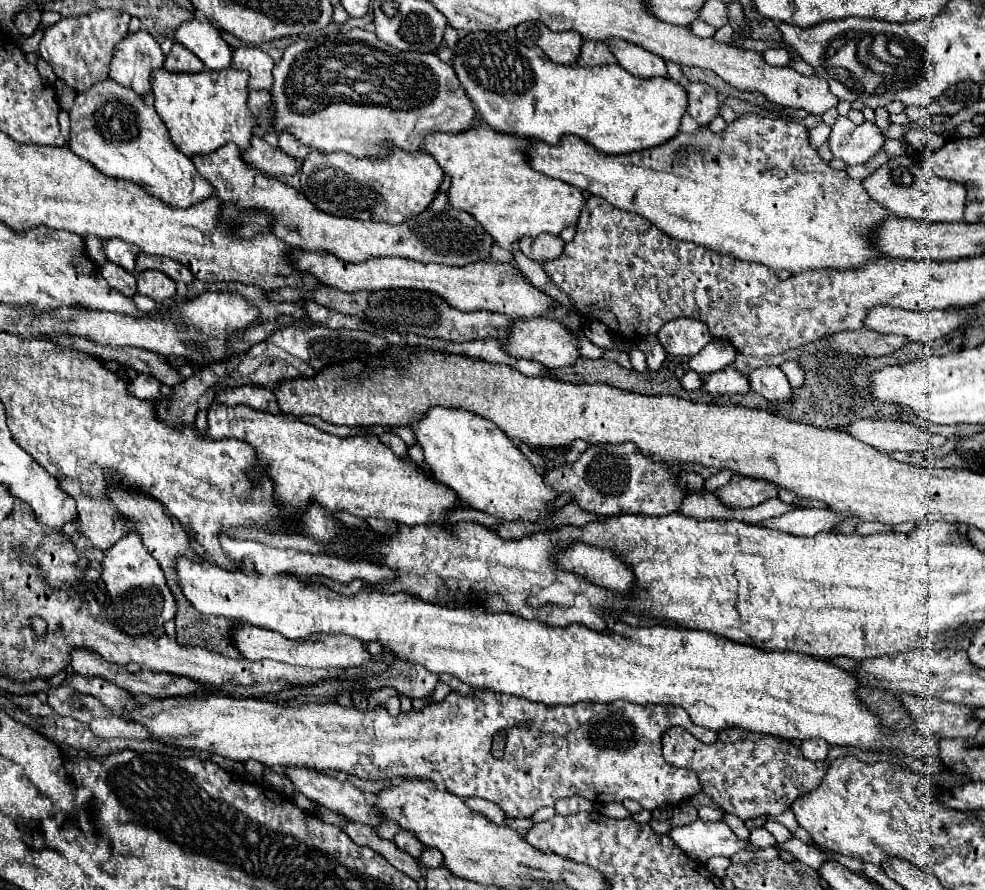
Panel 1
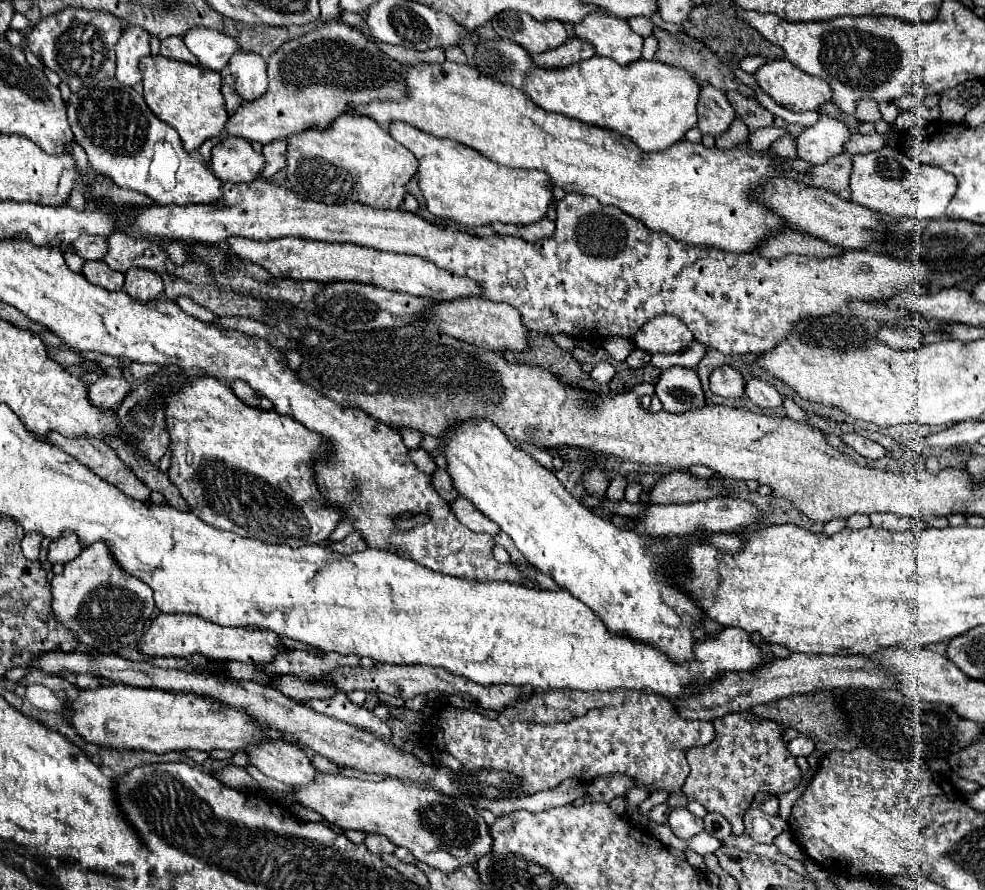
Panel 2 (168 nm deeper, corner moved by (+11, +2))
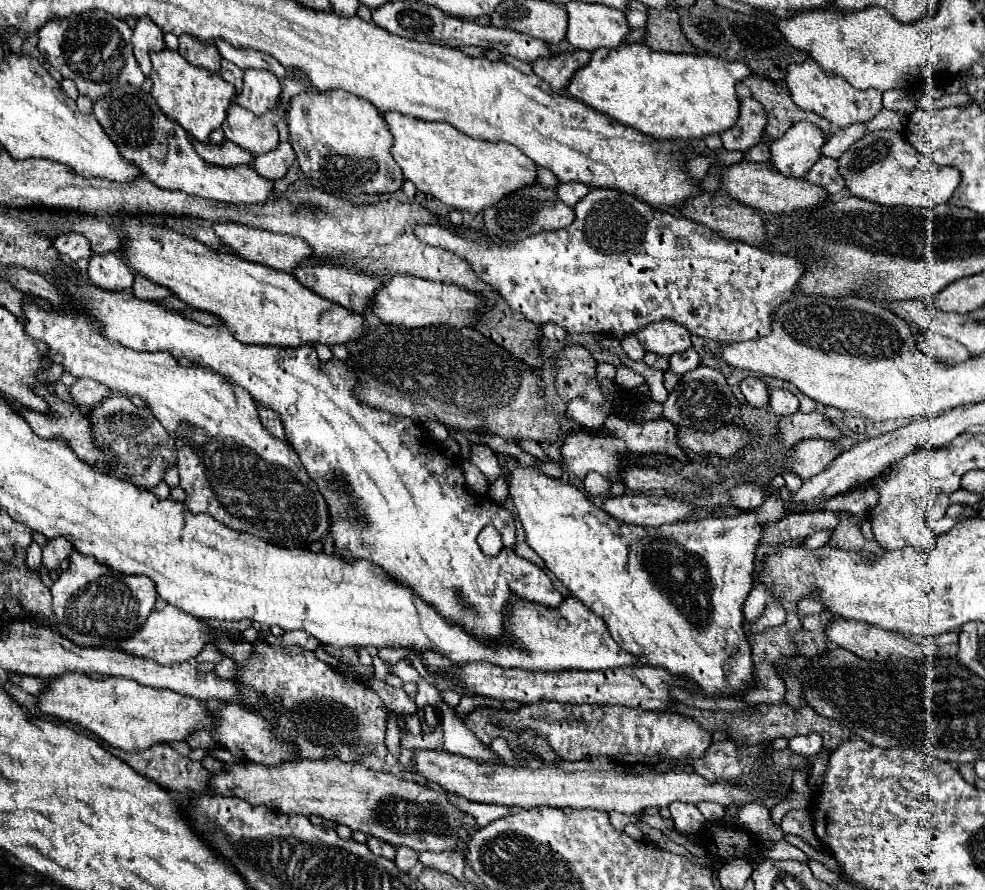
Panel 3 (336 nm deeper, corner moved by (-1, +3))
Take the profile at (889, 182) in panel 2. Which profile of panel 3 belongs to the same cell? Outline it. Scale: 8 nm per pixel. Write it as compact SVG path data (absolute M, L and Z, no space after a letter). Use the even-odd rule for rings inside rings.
M893 130L867 132L861 140L853 142L837 162L849 192L883 206L933 208L947 202L961 182L957 168L935 164L929 156L915 150L901 132Z

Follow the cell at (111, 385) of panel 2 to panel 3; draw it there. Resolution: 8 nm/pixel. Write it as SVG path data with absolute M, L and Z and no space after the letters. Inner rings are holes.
M77 380L75 384L69 386L69 394L71 394L71 404L85 412L85 408L89 408L91 404L101 402L109 394L109 390L93 380Z

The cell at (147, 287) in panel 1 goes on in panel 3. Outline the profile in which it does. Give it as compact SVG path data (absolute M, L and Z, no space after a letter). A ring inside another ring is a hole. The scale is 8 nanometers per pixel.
M135 274L135 284L133 284L133 294L141 300L151 300L151 302L157 302L157 300L163 300L171 294L169 288L165 286L159 286L151 280L147 280L145 276L141 274Z

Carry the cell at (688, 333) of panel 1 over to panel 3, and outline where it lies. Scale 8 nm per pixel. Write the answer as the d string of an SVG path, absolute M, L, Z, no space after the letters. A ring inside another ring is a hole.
M673 320L651 322L649 326L635 332L635 336L647 352L653 352L659 356L671 356L675 352L691 348L689 330Z

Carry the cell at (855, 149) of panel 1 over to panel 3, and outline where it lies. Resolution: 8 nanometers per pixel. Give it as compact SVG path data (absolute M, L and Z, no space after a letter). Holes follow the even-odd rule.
M811 122L793 124L783 138L769 144L771 164L787 178L803 178L821 158L821 146L827 136Z

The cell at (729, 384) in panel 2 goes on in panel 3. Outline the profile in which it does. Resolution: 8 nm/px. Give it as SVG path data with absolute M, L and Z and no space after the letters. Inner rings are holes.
M745 378L741 382L741 390L753 408L765 408L769 404L769 390L761 378Z

